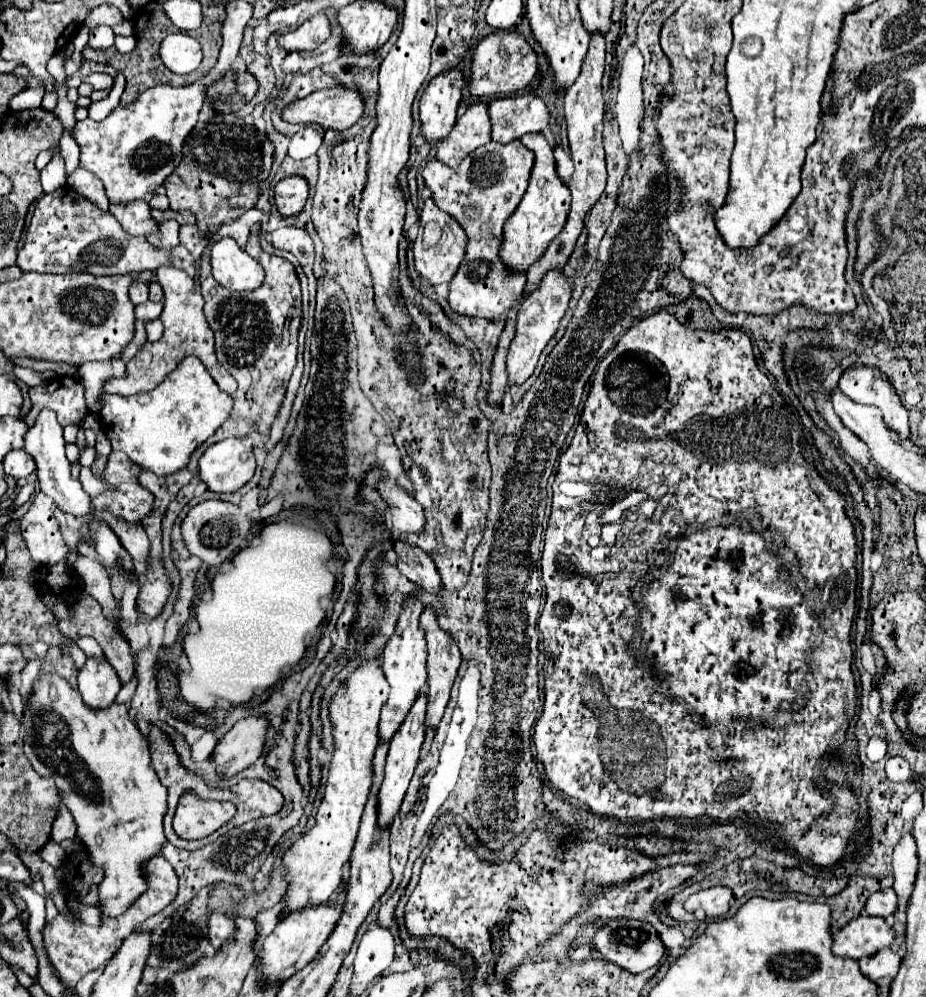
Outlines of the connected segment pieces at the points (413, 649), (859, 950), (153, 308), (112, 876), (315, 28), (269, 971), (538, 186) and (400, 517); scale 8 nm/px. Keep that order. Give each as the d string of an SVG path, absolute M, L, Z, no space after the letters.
M415 599L405 601L405 609L399 615L395 633L391 635L391 639L383 651L381 667L383 667L385 679L389 683L389 697L380 711L379 741L381 743L389 743L393 739L397 729L403 725L409 709L413 707L415 699L419 697L423 685L427 683L427 645L425 645L423 631L419 629L421 611L423 611L423 605L419 601L415 601Z
M861 913L859 917L851 919L839 935L835 935L833 953L851 959L871 957L877 951L891 947L895 937L895 929L889 927L885 919Z
M147 301L147 303L135 307L135 317L141 321L151 321L151 319L157 319L159 315L161 315L161 301L157 301L157 303Z
M39 675L33 697L23 715L27 759L41 777L53 777L63 803L71 809L77 823L77 837L89 851L91 863L103 869L103 881L97 885L101 911L105 917L119 917L145 891L145 863L161 853L167 843L163 833L163 817L167 813L167 789L157 779L149 763L149 745L137 723L129 717L125 703L115 703L105 711L89 709L79 691L71 689L59 675Z
M317 13L311 19L307 19L299 29L281 35L277 41L287 51L303 51L303 49L315 49L331 35L331 23L325 13Z
M341 891L331 905L327 905L327 903L325 905L311 905L307 909L299 909L299 913L293 911L291 915L283 917L277 923L275 931L261 941L261 949L259 949L261 975L267 979L285 981L297 969L303 969L307 963L311 963L315 959L315 955L319 953L321 945L329 939L329 935L337 927L337 921L343 913L343 907L345 907L345 891Z
M527 133L521 137L521 143L535 153L535 165L531 171L527 193L523 195L519 209L507 219L503 231L503 245L499 253L503 255L503 263L509 265L509 269L527 271L541 257L543 249L547 249L547 243L551 243L551 239L555 239L563 229L569 213L571 193L557 175L553 147L547 143L547 139L541 133Z
M381 481L379 493L389 505L393 531L403 535L403 533L421 533L425 529L425 523L427 523L425 511L409 491L405 491L393 481Z

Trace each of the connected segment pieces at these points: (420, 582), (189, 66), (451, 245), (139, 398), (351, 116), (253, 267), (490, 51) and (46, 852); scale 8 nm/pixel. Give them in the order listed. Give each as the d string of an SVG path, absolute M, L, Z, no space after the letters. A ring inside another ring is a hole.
M395 541L393 549L397 551L397 567L409 581L429 593L443 591L435 563L431 561L431 557L427 557L427 553L423 553L423 549L407 545L403 541Z
M189 35L165 37L161 43L161 49L159 49L159 55L161 55L161 61L165 63L165 67L179 75L195 71L203 57L199 41Z
M427 199L423 209L421 209L421 215L419 215L419 235L417 235L417 241L413 243L413 255L415 255L415 267L417 271L423 275L425 283L431 283L431 285L441 285L441 283L447 283L455 277L463 257L465 257L465 249L467 249L467 233L463 231L463 227L455 221L455 217L451 217L449 213L441 211L433 199ZM429 221L437 221L443 235L439 239L439 243L435 247L423 247L423 225L429 223Z
M185 357L183 363L177 365L173 373L169 373L155 389L137 393L131 397L123 395L103 395L103 409L99 411L103 431L109 437L115 451L123 451L129 455L129 459L139 465L141 469L153 471L155 475L171 475L189 465L191 453L199 447L199 443L207 441L231 415L233 399L223 393L215 379L209 375L205 365L197 357Z
M331 87L311 93L283 109L289 123L317 123L325 129L349 129L363 117L363 95L355 87Z
M223 237L211 251L213 277L233 291L257 289L265 281L265 271L257 259L237 245L235 239Z
M495 31L475 49L469 89L475 97L499 97L523 91L537 75L537 53L517 31Z
M49 841L47 845L43 845L43 849L39 849L39 855L43 857L43 861L47 861L49 865L53 865L55 869L59 869L63 865L63 861L67 859L67 853L55 841Z

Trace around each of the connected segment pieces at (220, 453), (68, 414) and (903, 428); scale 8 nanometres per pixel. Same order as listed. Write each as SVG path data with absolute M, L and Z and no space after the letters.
M231 437L211 445L199 459L201 481L217 493L241 489L255 473L255 455L243 439Z
M55 377L49 383L31 387L29 397L33 407L27 415L21 415L27 425L35 423L37 415L43 409L55 411L57 421L63 427L71 423L81 423L89 413L85 407L85 387L75 377Z
M857 367L845 369L839 377L837 387L855 403L875 405L883 413L883 421L891 431L899 435L899 439L909 437L907 411L901 405L895 389L881 377L881 373L873 367Z

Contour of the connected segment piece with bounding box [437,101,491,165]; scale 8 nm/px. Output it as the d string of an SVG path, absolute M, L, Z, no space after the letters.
M487 101L473 103L457 117L451 133L437 147L437 159L447 165L457 165L477 147L491 141L491 117Z

